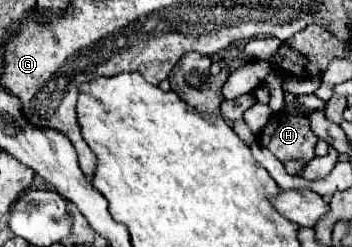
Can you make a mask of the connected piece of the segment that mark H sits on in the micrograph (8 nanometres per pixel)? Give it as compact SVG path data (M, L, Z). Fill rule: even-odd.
M288 111L272 113L270 123L262 129L258 139L282 161L290 175L298 175L298 171L314 159L316 135L302 115L290 115Z

